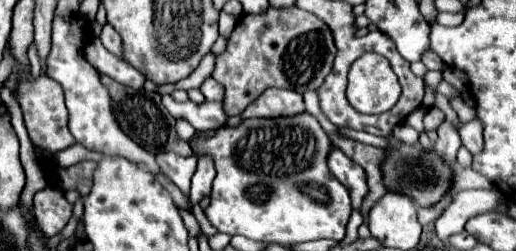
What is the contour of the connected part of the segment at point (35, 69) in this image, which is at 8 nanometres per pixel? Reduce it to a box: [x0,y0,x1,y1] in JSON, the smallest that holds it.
[27,43,42,78]

